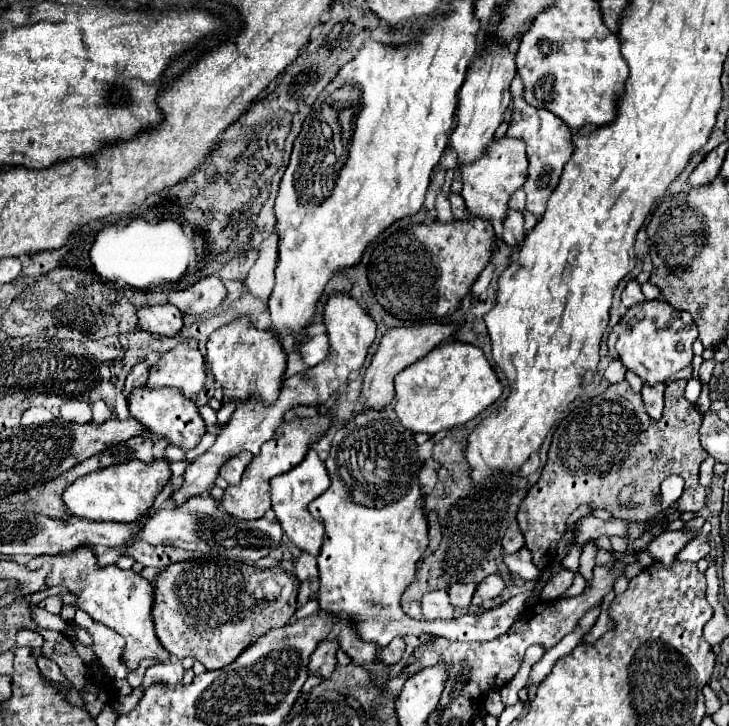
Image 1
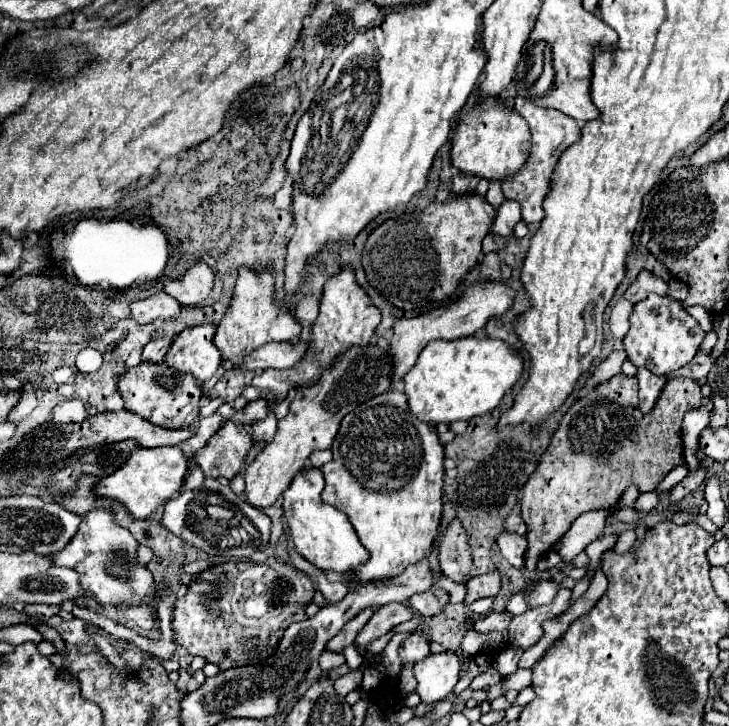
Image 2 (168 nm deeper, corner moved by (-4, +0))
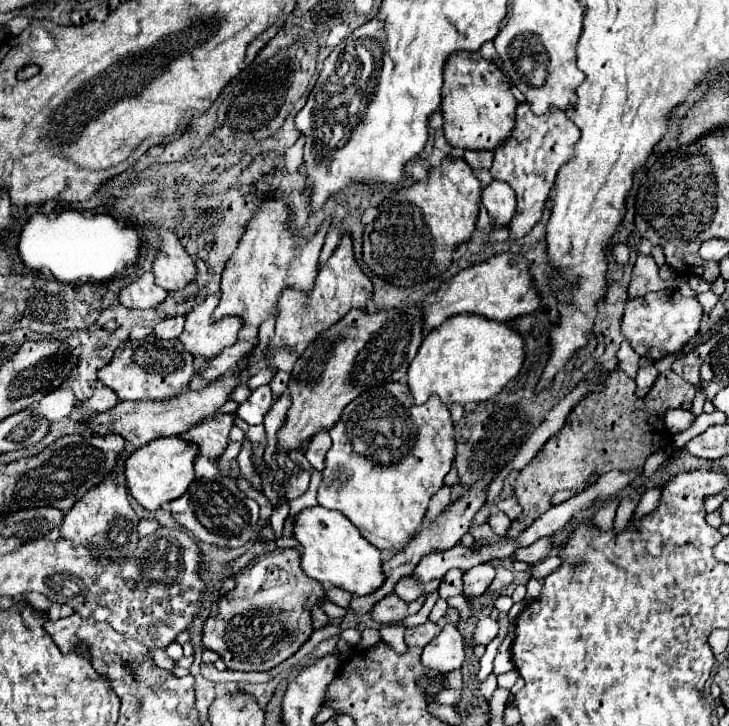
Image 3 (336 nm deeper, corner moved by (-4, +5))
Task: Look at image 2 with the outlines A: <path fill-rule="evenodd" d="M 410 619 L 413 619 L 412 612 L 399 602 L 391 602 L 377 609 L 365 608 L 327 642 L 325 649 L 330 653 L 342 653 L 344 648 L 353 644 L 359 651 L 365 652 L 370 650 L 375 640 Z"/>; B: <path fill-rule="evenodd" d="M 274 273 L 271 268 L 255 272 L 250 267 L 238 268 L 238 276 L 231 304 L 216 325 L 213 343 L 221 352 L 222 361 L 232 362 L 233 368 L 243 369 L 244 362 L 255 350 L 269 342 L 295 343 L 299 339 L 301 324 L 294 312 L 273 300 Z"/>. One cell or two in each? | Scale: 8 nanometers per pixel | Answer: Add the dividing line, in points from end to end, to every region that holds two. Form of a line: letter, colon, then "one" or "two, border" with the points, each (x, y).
A: two, border (375, 609), (355, 636), (355, 644)
B: one

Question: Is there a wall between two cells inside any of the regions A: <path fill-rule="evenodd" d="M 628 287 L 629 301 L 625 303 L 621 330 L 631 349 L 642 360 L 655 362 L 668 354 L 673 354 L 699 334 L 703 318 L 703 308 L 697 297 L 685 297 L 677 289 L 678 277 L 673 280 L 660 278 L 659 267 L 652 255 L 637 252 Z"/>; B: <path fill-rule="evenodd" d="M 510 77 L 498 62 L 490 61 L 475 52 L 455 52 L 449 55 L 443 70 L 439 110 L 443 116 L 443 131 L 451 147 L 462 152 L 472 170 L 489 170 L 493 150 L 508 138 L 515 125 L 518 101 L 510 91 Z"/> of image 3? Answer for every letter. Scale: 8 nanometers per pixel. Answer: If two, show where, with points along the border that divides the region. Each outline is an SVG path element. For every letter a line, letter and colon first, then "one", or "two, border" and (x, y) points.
A: two, border (676, 288), (663, 288), (629, 298)
B: two, border (463, 151), (471, 149), (489, 150), (492, 152)

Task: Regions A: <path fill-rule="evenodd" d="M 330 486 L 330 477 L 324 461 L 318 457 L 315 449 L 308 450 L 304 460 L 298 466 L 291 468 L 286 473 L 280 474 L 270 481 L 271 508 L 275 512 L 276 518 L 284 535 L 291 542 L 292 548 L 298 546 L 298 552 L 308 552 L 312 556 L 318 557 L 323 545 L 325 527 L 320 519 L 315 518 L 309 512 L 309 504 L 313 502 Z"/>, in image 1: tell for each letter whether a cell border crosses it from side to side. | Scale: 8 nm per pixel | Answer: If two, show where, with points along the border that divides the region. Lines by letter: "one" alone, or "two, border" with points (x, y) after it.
A: one

